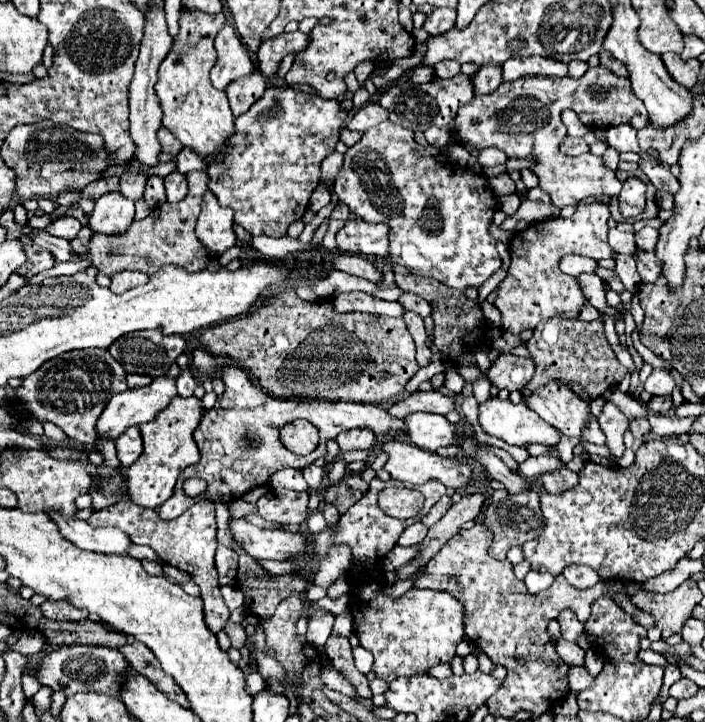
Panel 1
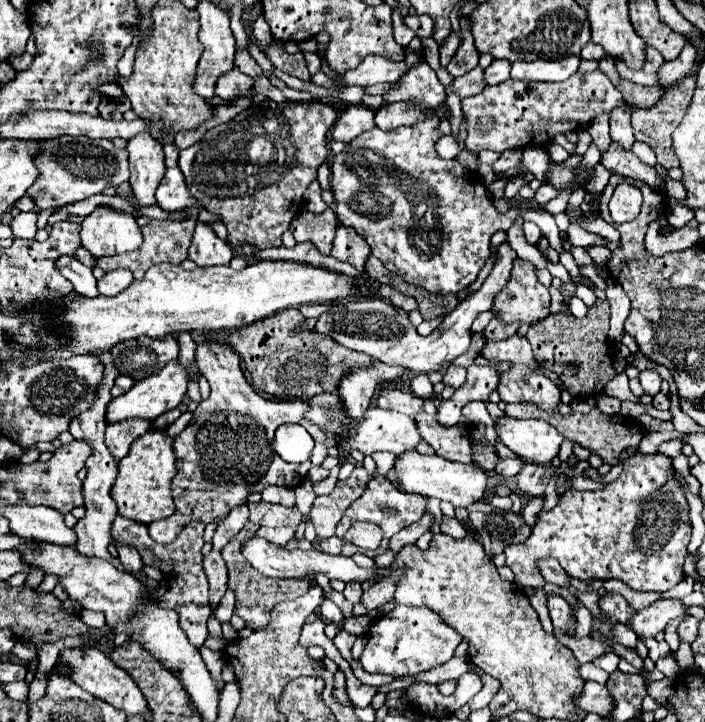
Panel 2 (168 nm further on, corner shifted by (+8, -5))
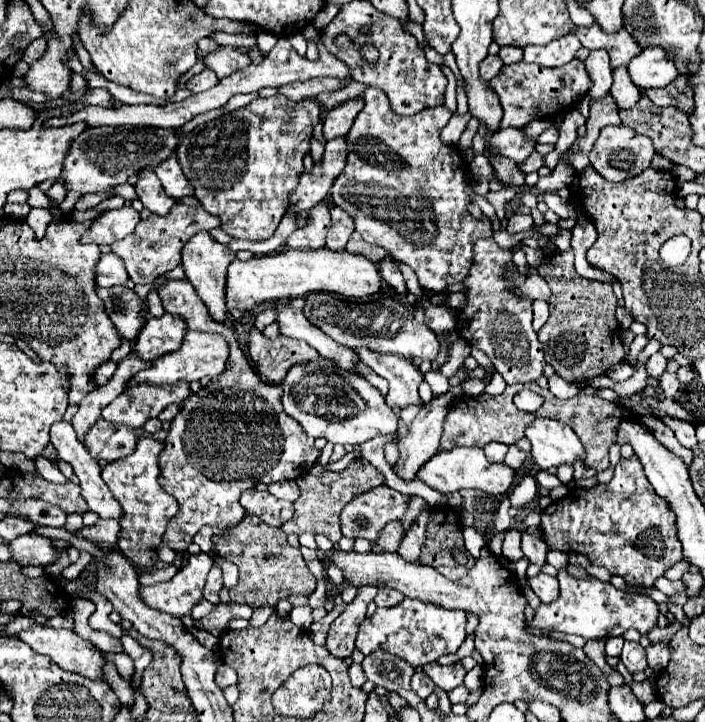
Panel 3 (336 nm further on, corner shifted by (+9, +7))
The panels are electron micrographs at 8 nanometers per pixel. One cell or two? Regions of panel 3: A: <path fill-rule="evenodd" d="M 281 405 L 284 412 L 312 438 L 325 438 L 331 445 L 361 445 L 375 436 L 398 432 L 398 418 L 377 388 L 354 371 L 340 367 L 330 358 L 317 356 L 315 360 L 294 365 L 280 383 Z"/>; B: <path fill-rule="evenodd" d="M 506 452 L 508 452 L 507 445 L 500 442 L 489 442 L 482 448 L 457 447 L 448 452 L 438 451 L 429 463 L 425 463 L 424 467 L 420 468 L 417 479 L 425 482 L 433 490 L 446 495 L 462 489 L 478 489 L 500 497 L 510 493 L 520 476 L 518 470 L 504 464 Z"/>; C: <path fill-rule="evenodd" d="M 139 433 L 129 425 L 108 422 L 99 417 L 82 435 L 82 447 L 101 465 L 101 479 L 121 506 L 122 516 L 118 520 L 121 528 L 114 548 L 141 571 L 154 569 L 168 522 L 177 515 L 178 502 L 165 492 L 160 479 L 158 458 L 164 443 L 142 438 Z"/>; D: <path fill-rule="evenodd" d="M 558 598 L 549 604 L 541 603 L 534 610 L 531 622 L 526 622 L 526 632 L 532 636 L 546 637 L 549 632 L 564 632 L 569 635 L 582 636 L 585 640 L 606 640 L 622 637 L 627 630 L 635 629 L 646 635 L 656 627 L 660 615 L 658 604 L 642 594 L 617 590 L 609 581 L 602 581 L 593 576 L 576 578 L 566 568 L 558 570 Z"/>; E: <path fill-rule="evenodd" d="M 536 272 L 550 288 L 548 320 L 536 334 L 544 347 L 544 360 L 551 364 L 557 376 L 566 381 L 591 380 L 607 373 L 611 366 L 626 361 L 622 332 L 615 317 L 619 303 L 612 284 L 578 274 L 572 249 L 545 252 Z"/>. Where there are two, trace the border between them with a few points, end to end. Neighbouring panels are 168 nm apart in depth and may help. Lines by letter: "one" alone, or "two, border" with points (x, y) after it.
A: one
B: two, border (482, 448), (483, 453), (492, 462), (503, 463)
C: two, border (139, 435), (135, 444), (135, 450), (131, 454), (107, 463), (102, 467)
D: one
E: one

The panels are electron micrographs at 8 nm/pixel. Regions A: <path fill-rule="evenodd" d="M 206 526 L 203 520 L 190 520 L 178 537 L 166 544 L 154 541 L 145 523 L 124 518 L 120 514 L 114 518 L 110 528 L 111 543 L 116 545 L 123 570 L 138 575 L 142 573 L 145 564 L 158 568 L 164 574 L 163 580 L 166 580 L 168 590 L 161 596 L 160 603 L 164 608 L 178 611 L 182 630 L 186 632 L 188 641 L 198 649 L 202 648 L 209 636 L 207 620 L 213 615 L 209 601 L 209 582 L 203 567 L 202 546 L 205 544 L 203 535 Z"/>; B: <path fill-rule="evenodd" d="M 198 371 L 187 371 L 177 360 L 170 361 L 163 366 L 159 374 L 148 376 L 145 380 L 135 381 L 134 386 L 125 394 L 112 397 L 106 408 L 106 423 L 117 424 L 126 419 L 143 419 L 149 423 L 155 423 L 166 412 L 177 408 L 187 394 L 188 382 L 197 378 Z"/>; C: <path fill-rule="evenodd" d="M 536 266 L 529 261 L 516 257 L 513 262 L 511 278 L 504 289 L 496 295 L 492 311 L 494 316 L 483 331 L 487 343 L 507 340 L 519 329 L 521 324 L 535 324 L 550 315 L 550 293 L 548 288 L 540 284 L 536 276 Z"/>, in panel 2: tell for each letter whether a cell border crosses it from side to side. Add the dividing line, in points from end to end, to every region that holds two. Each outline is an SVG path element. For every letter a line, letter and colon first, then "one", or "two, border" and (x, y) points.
A: two, border (115, 544), (123, 542), (130, 545), (139, 554), (144, 563)
B: one
C: two, border (494, 317), (504, 325), (512, 322), (518, 325)

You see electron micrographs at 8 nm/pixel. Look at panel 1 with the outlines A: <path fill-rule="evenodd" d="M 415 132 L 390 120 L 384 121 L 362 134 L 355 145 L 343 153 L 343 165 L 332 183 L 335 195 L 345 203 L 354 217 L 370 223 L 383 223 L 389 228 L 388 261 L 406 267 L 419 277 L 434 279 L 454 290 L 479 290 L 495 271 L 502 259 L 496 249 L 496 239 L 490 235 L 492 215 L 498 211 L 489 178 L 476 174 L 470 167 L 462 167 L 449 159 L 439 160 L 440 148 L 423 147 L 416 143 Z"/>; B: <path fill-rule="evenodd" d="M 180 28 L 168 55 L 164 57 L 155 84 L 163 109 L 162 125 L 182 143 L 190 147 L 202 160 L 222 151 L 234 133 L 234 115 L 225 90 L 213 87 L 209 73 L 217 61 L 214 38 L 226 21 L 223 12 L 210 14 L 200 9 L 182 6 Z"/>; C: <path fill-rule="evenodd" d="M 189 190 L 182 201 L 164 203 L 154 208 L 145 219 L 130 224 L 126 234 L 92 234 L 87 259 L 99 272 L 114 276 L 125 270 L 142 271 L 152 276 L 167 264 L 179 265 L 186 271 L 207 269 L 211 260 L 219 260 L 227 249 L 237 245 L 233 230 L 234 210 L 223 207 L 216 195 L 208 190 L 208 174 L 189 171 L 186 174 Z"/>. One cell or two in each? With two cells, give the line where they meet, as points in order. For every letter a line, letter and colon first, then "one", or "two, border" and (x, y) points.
A: one
B: one
C: two, border (207, 189), (202, 196), (194, 232), (199, 242), (212, 258)

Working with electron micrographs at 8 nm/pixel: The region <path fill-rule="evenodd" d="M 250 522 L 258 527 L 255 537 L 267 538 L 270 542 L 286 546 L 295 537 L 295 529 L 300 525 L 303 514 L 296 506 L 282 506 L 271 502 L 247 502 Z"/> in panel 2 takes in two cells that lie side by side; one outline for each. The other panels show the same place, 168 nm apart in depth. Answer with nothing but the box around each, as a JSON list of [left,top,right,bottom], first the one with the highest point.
[[247,502,303,527],[255,527,295,546]]

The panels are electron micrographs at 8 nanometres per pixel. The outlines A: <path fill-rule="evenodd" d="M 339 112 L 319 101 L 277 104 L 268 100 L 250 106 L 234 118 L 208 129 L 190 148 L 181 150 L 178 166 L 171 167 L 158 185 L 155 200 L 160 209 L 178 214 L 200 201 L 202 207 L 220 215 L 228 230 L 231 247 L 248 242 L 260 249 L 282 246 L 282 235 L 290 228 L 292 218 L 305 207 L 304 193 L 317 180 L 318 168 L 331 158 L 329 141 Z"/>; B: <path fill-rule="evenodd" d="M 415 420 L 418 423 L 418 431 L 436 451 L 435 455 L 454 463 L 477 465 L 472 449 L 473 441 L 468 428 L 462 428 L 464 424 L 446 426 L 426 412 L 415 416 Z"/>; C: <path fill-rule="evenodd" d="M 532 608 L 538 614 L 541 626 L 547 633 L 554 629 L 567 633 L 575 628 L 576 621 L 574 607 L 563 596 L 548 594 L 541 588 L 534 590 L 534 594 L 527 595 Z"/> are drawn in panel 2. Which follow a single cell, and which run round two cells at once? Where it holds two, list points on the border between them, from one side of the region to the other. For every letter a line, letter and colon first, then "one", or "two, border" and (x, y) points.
A: two, border (178, 166), (187, 190), (197, 200)
B: one
C: two, border (547, 595), (546, 608), (554, 628)

